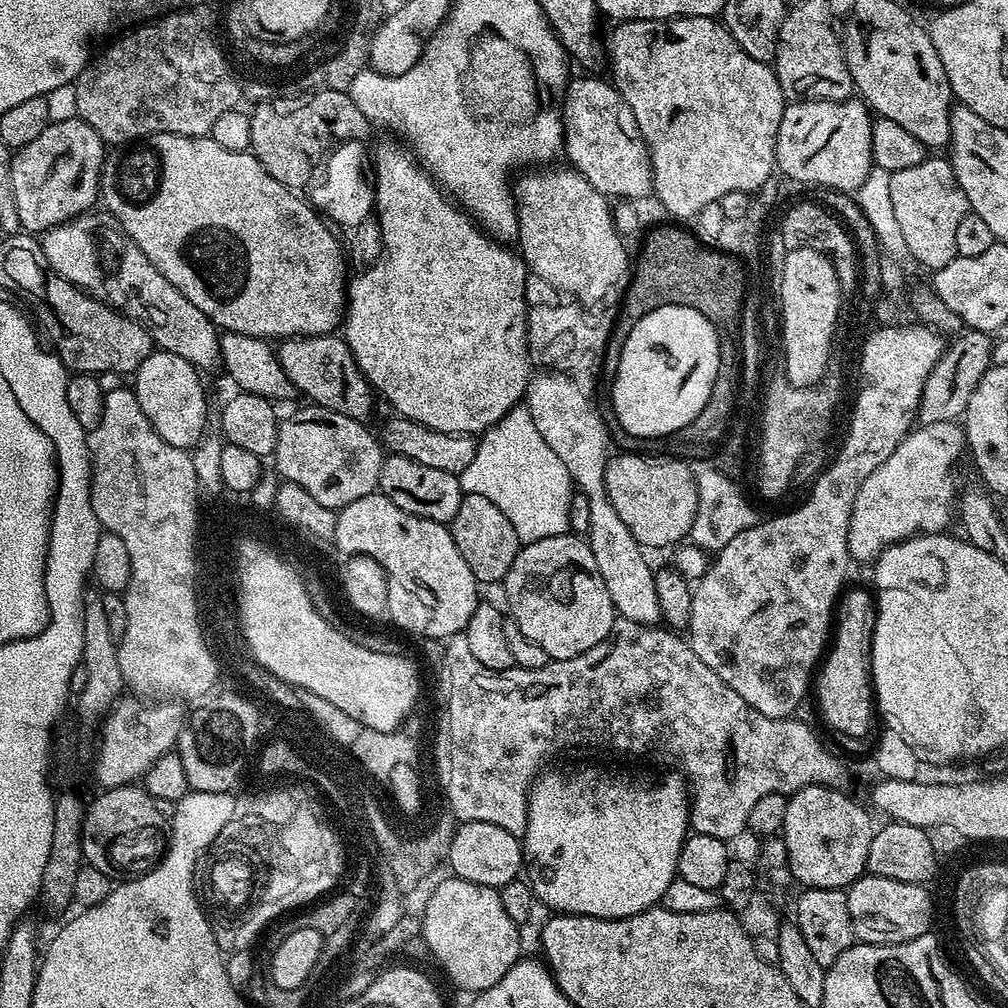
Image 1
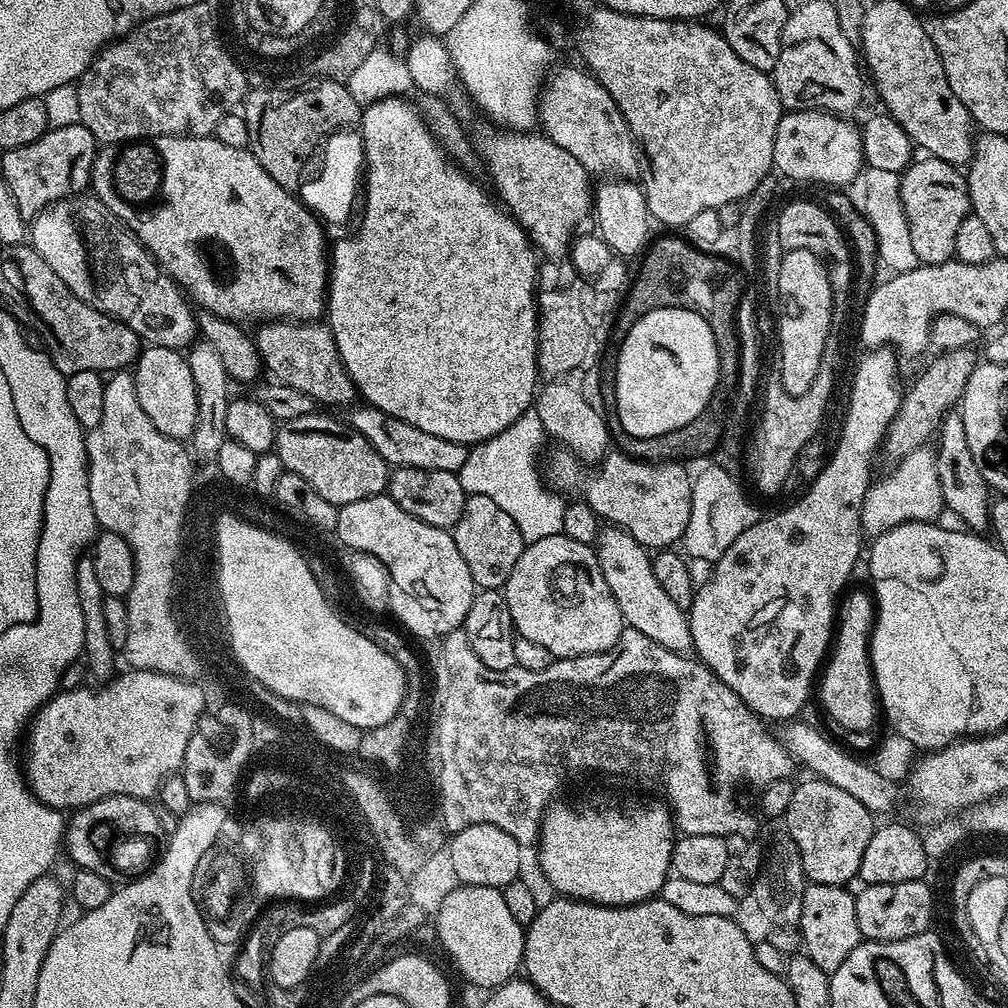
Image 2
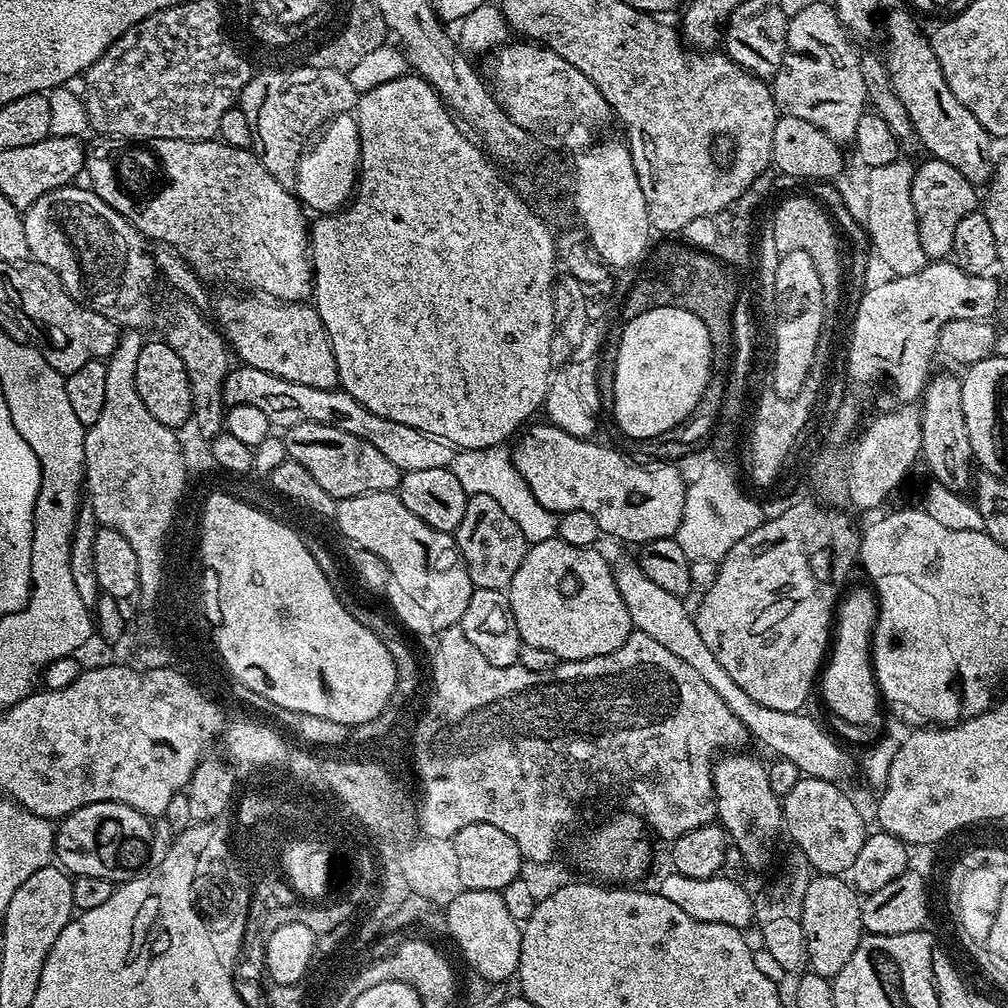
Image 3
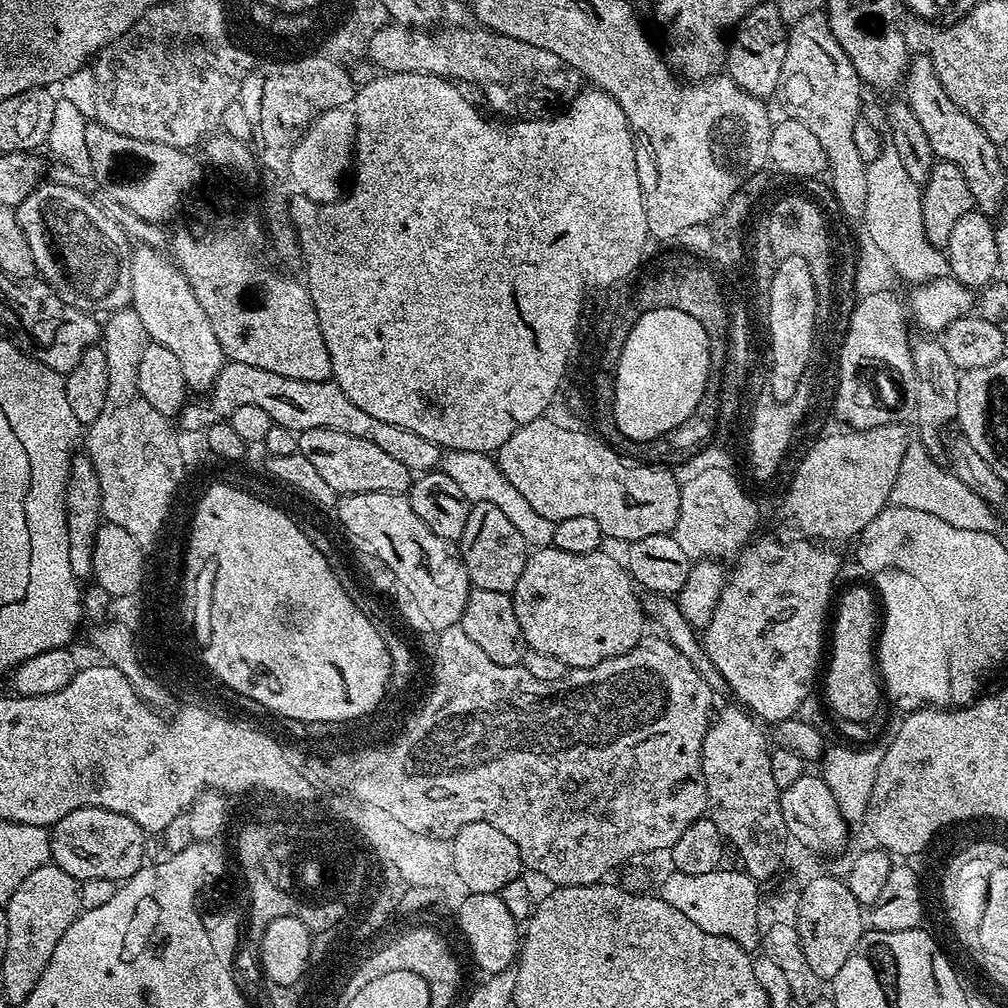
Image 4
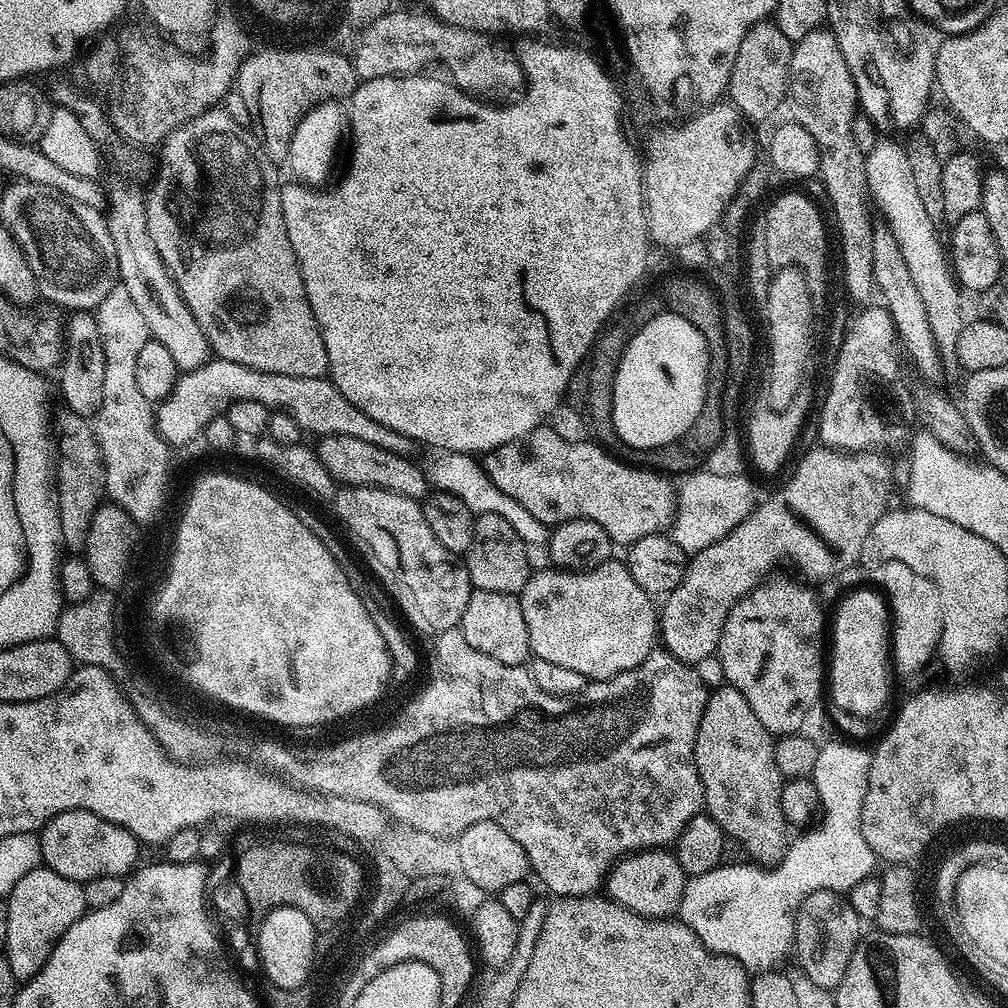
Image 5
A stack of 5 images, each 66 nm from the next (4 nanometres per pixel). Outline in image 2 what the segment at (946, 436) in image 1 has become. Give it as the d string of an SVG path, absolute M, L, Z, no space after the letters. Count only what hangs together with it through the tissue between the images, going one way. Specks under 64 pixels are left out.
M931 447L916 448L895 461L896 469L885 480L877 479L864 496L860 526L865 533L879 534L911 520L935 521L946 505L936 469L936 453Z

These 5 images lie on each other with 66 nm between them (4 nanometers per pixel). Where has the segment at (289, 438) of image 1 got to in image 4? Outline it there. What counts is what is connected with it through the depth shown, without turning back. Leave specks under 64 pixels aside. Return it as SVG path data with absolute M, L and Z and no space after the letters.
M315 428L299 433L296 446L340 496L367 492L389 492L403 496L412 487L414 473L392 455L386 454L386 450L374 446L374 442L366 442L366 438L354 438L354 434L342 434L342 430Z

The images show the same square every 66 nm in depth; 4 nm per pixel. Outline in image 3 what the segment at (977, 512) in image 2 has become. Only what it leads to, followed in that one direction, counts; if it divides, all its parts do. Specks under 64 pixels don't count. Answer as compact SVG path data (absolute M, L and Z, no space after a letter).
M946 372L936 374L927 382L920 406L923 444L921 457L925 460L935 483L946 486L951 492L963 493L964 488L967 489L972 482L974 457L962 411L961 379Z

